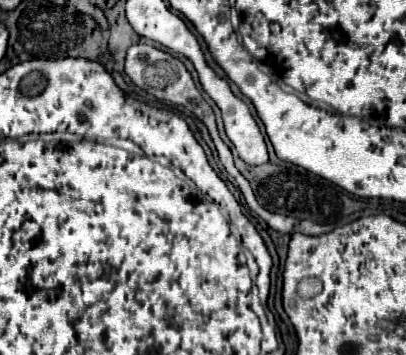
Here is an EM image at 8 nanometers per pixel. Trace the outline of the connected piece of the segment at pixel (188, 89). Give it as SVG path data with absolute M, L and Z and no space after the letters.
M134 44L134 46L128 48L128 54L126 54L126 74L130 76L130 80L132 80L136 86L140 86L142 90L150 92L150 94L156 96L158 100L166 100L166 102L172 102L172 104L176 104L176 106L184 106L184 108L190 110L194 116L198 116L198 118L208 126L210 136L212 136L212 140L214 140L214 146L216 146L216 150L218 150L220 162L224 164L224 168L228 170L228 174L232 174L232 176L236 178L236 182L238 182L238 186L240 186L240 190L242 190L242 194L244 194L244 198L246 198L248 208L250 208L252 212L256 212L272 230L276 230L276 232L280 232L280 234L292 234L292 232L296 230L296 220L294 220L292 216L272 214L272 212L264 210L264 208L256 202L256 196L254 196L254 192L252 192L252 188L250 188L250 182L236 170L236 166L234 166L234 162L232 162L232 152L230 152L230 148L222 142L222 138L220 138L220 134L218 134L212 108L210 108L208 102L202 98L202 94L200 94L200 90L196 88L196 84L194 84L190 72L186 70L186 66L184 66L178 58L174 58L172 54L168 54L168 52L164 52L164 50L156 48L156 46L150 46L150 44Z

